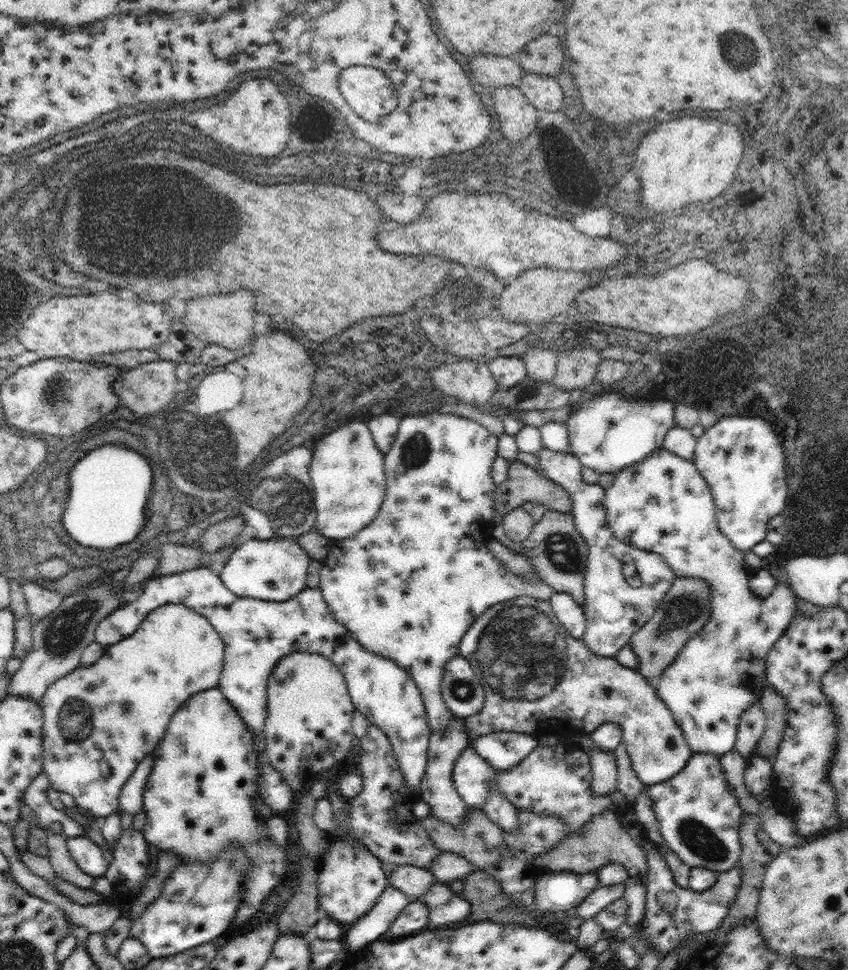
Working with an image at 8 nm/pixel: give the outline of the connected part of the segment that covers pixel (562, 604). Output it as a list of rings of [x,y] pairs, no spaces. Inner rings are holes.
[[[553,594],[551,600],[551,610],[555,612],[557,622],[577,640],[583,638],[585,634],[585,614],[583,608],[573,600],[573,596],[569,594]]]

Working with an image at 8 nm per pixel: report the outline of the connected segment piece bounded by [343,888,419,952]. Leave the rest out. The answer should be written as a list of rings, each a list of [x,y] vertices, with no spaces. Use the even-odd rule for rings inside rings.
[[[385,888],[379,896],[379,900],[375,902],[375,906],[361,916],[359,920],[355,920],[353,924],[345,926],[343,932],[343,944],[347,950],[351,952],[359,952],[365,946],[369,946],[375,940],[381,940],[383,934],[387,932],[387,928],[393,924],[393,920],[399,916],[399,912],[411,904],[419,894],[411,896],[405,894],[401,890],[393,890],[393,888]]]

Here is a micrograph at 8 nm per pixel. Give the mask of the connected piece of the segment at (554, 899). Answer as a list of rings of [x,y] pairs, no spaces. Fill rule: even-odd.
[[[597,870],[593,872],[539,872],[535,878],[535,908],[541,912],[567,912],[571,906],[579,906],[597,886]]]

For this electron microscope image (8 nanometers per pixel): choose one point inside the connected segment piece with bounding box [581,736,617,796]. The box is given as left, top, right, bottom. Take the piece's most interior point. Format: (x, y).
(603, 766)

